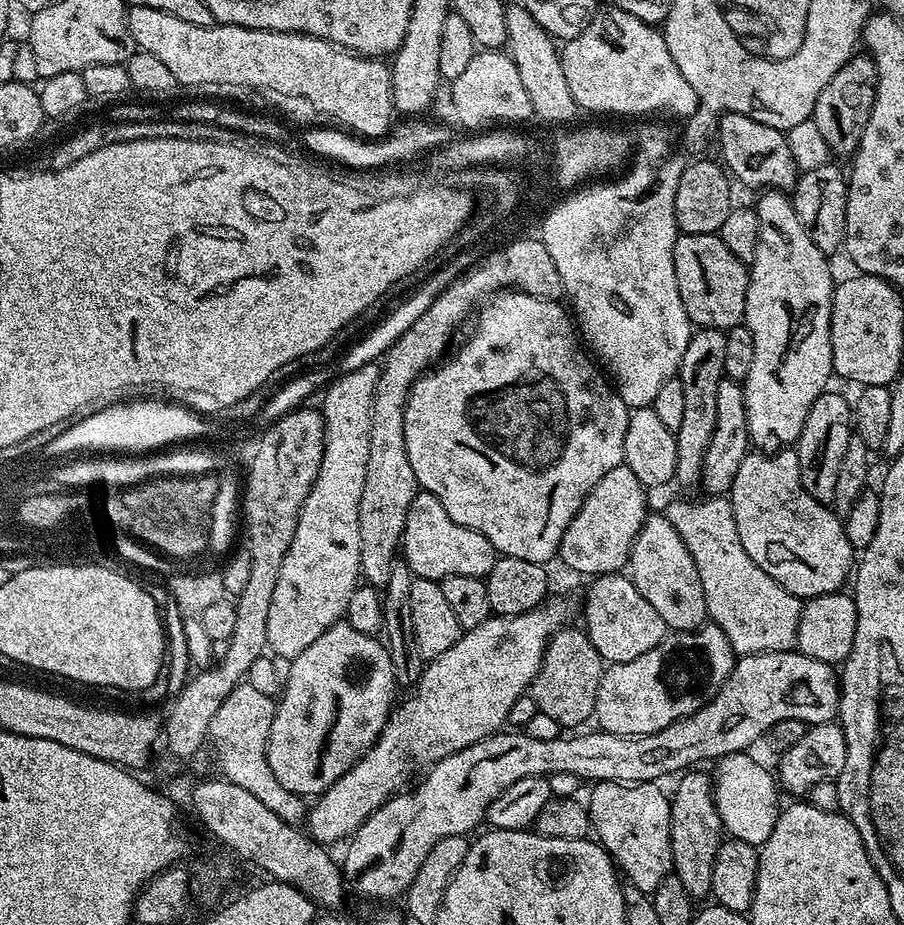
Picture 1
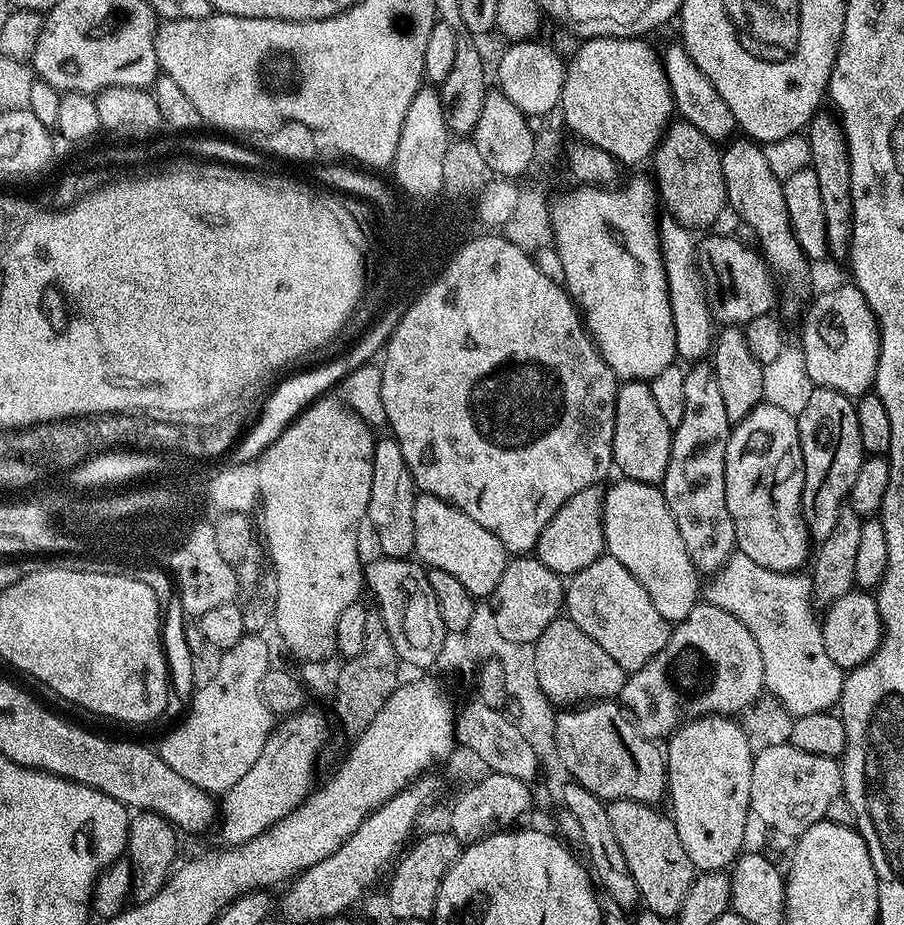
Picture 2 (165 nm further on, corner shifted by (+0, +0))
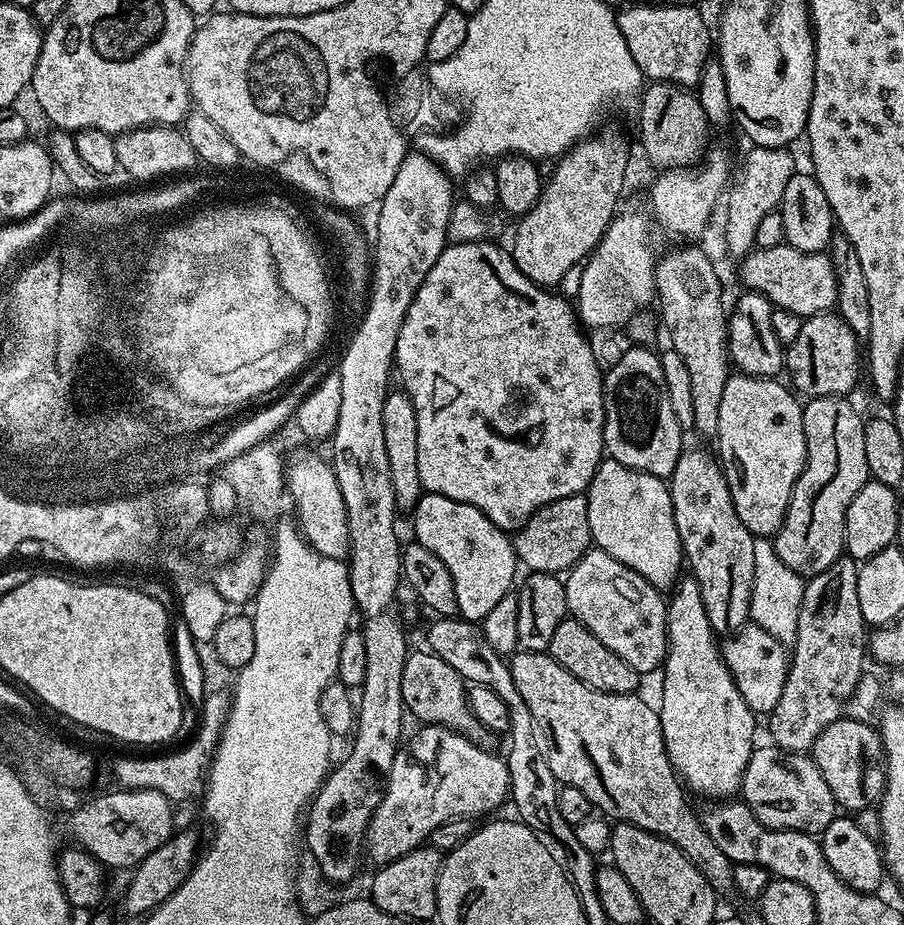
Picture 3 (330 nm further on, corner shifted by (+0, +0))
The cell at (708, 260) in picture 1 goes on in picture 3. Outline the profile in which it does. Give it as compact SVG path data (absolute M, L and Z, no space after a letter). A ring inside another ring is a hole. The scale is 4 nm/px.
M789 244L756 248L739 261L740 280L750 292L760 292L777 308L791 310L805 318L819 312L831 312L836 307L840 282L831 255L824 252L794 250Z

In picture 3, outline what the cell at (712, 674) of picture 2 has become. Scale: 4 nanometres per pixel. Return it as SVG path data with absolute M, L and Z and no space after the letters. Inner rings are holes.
M749 622L744 625L741 632L737 632L735 636L723 641L722 655L726 666L732 672L732 681L738 686L742 698L746 698L746 706L750 706L750 710L757 714L771 714L774 706L778 706L778 698L782 698L782 686L786 686L788 681L789 649L780 644L778 638L766 634L766 630L762 630L762 626Z

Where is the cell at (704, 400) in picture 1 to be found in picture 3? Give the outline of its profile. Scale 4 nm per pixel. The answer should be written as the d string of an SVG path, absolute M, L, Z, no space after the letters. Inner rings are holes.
M700 448L681 451L670 477L674 522L678 526L678 538L684 551L687 571L698 582L702 594L702 606L706 606L706 618L712 631L720 638L731 638L744 629L750 620L750 598L754 586L754 542L757 537L742 526L738 510L734 510L732 495L724 477L724 469L715 455Z

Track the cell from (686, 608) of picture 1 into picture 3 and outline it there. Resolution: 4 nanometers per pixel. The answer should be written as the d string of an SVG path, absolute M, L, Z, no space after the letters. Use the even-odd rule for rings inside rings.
M605 458L588 483L586 495L593 545L610 554L610 558L618 558L622 566L630 566L650 586L658 590L675 589L685 558L674 522L671 487L661 477Z

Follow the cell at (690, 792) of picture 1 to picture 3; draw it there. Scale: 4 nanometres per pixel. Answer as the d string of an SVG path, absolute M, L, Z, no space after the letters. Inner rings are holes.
M685 575L677 580L671 596L667 601L668 655L662 665L664 689L660 692L660 704L658 703L666 754L670 758L672 769L686 785L689 793L697 792L700 796L709 796L709 801L712 802L724 802L741 791L746 766L757 743L758 716L750 710L750 706L746 706L746 698L742 698L738 686L732 681L732 672L726 666L718 637L706 618L706 606L702 606L698 582L692 575Z

